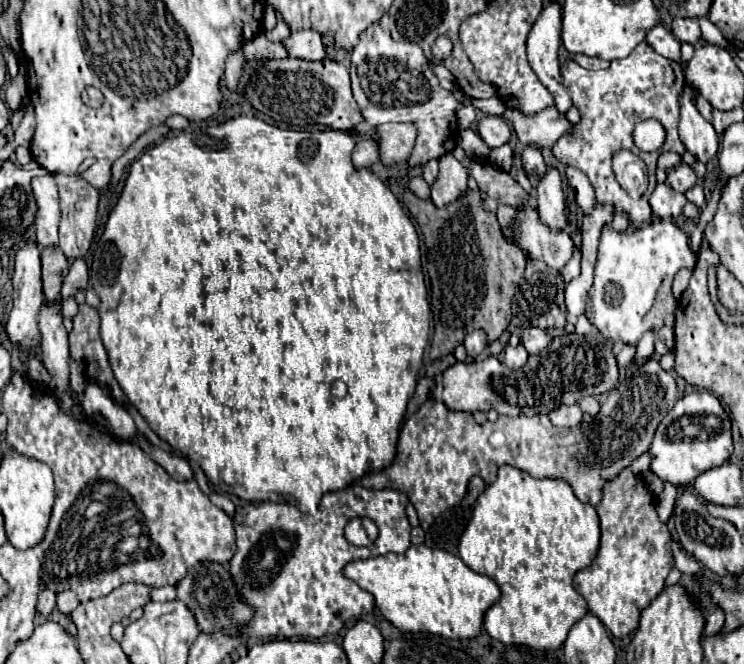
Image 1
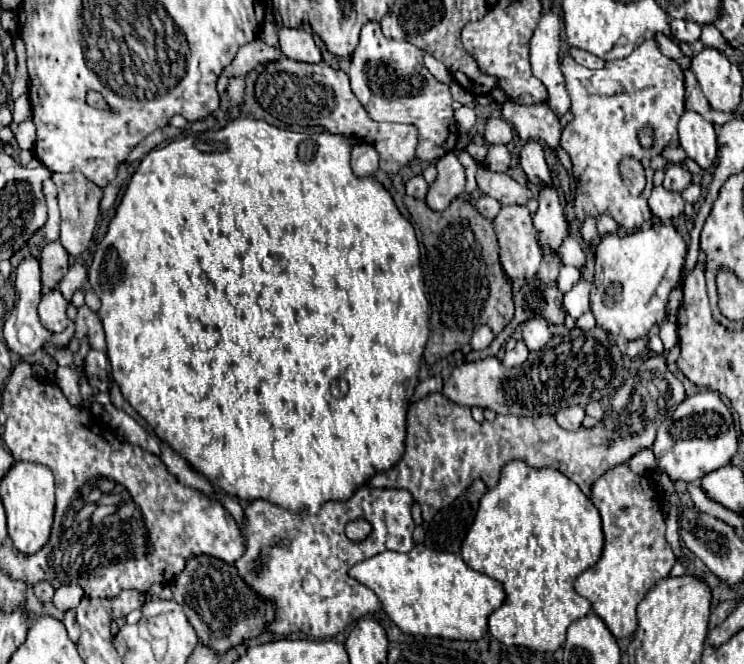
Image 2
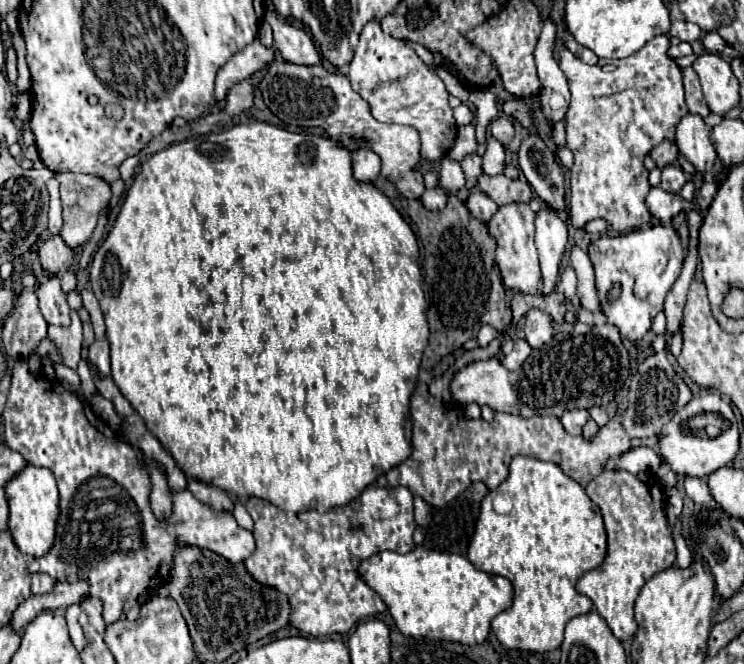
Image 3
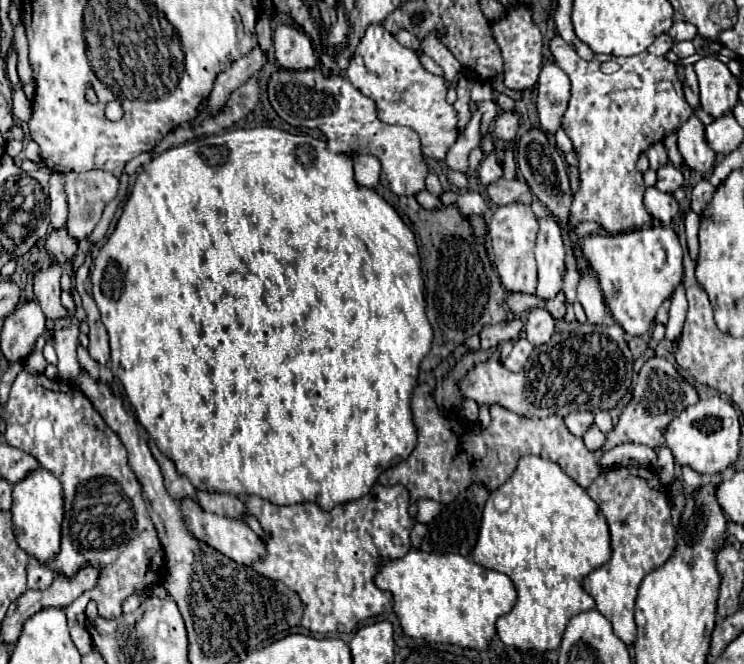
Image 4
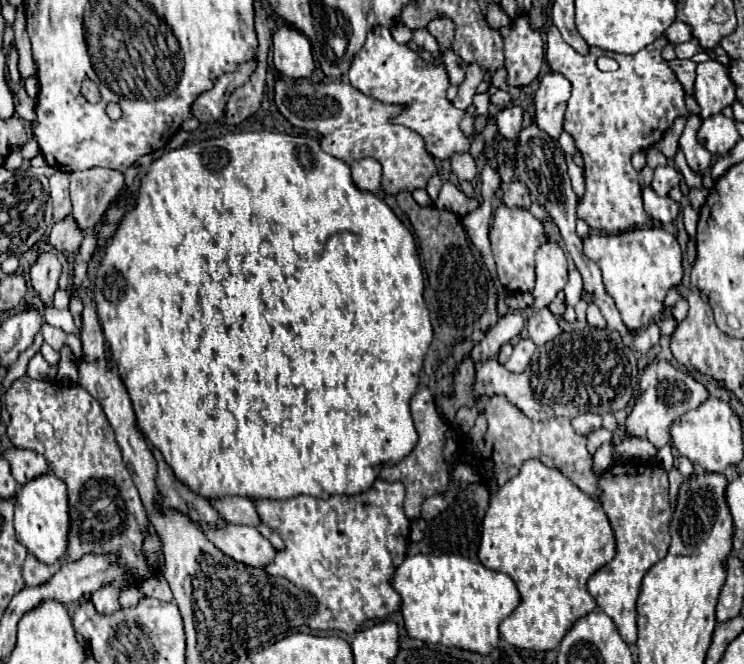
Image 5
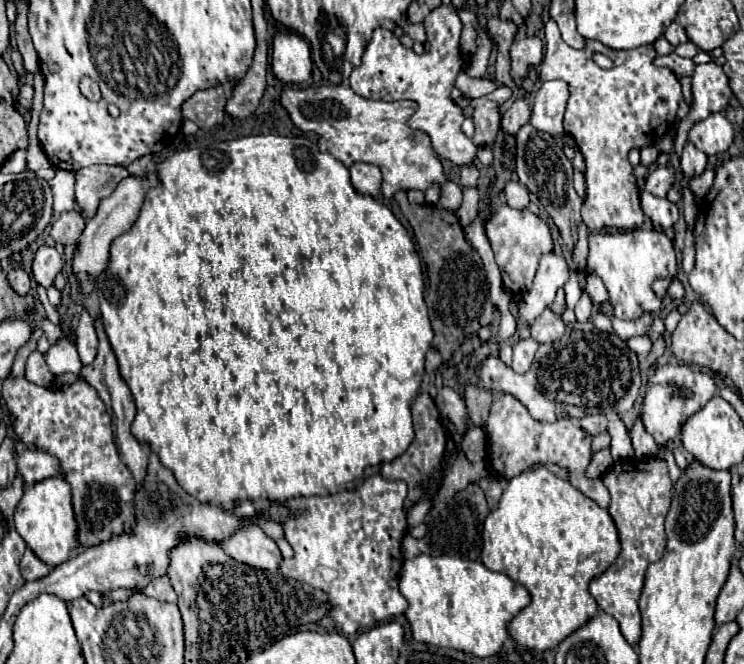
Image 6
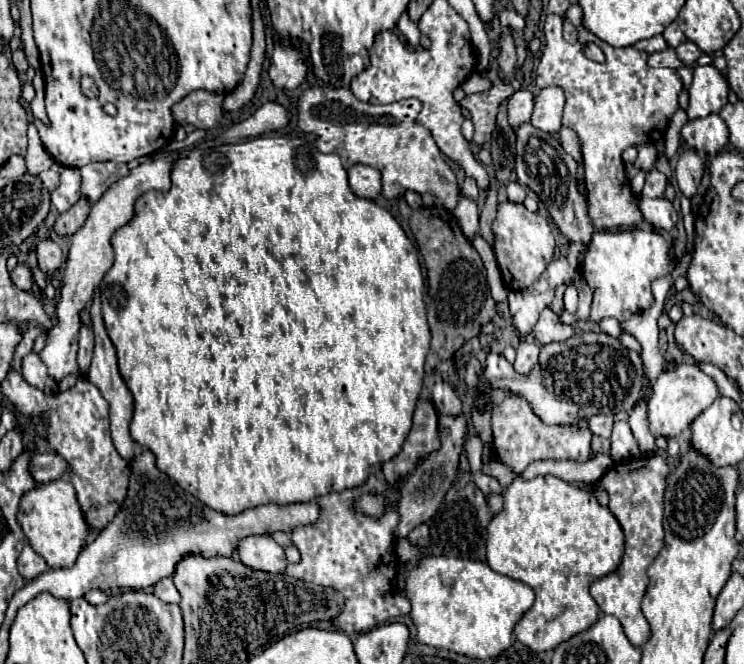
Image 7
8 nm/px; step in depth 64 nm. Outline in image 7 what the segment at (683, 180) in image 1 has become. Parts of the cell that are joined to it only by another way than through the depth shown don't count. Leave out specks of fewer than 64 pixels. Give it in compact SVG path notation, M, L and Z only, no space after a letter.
M652 168L648 178L646 178L646 184L644 184L644 196L652 196L652 198L658 198L658 196L664 196L664 190L666 186L670 184L668 176L662 174L660 170Z

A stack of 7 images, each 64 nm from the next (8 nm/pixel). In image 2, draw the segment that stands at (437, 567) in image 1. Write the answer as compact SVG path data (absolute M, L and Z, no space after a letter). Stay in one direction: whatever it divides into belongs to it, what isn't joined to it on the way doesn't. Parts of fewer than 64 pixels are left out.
M416 544L408 554L382 552L354 564L348 572L354 580L374 590L382 610L404 634L440 636L448 640L480 640L486 634L488 616L504 602L498 580L472 570L450 552L436 552Z

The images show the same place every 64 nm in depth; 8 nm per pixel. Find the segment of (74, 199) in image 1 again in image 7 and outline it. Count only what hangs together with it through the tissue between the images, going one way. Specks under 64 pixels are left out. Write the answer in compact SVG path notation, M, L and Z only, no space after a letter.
M120 162L86 164L84 168L80 168L80 176L82 176L80 196L88 198L94 204L108 192L112 184L116 184L122 176L128 176L128 174L130 174L128 166Z

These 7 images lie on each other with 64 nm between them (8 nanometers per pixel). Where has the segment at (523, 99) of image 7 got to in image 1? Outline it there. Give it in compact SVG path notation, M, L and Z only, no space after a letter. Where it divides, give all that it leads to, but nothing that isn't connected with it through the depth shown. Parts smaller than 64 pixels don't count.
M486 116L478 122L478 134L480 138L490 146L498 148L510 140L510 128L508 124L498 116Z

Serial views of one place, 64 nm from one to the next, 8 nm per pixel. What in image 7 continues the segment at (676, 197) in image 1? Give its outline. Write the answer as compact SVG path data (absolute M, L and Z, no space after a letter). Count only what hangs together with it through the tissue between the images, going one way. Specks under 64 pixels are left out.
M640 198L640 210L644 214L644 220L650 222L654 228L670 230L679 220L679 215L675 211L672 202L666 198Z

